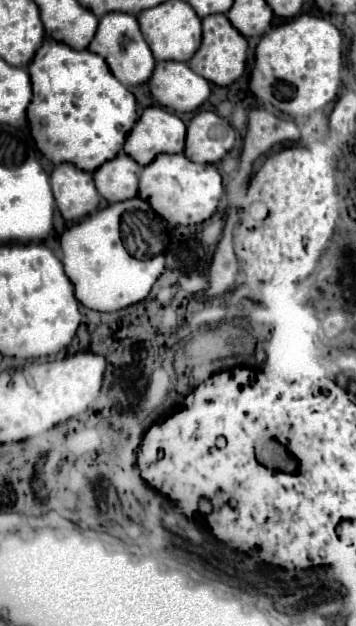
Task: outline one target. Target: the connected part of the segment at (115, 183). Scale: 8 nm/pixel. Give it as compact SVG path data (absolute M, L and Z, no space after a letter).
M120 151L116 159L110 159L94 173L94 183L108 203L118 203L138 195L138 175L140 165Z

